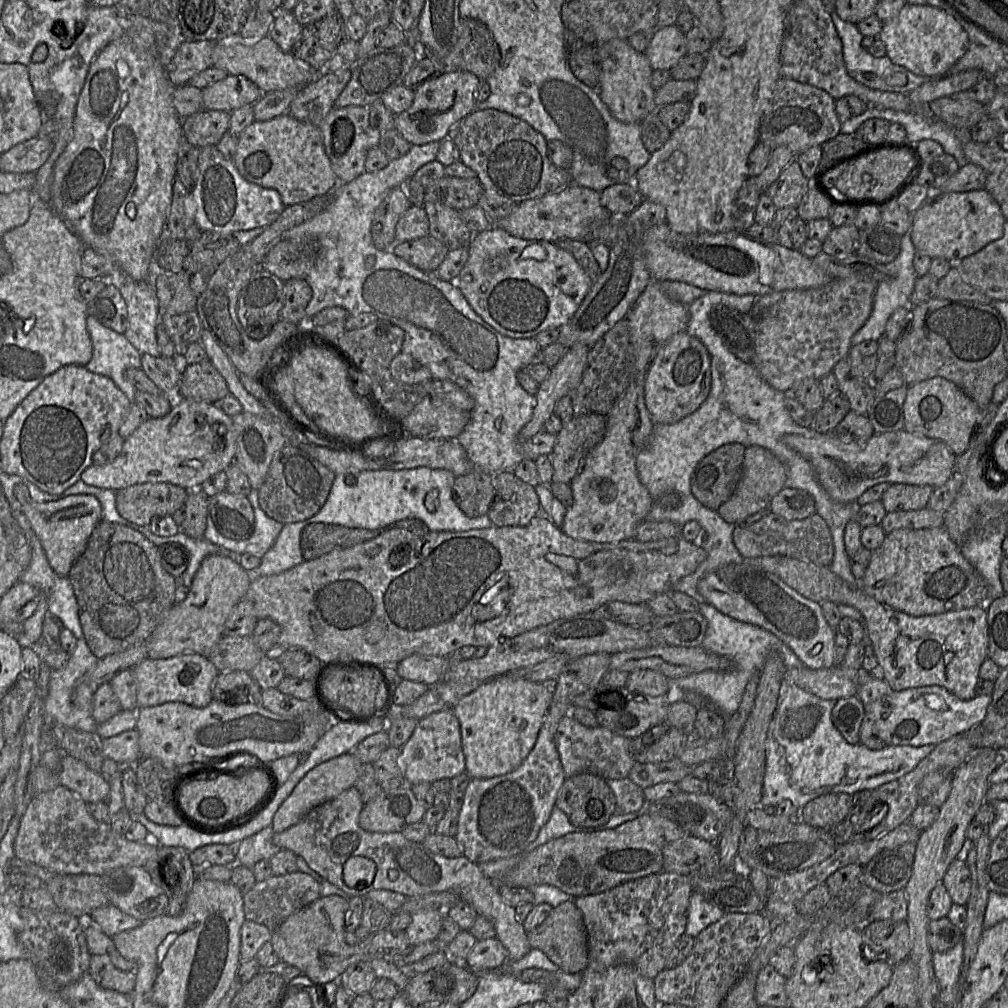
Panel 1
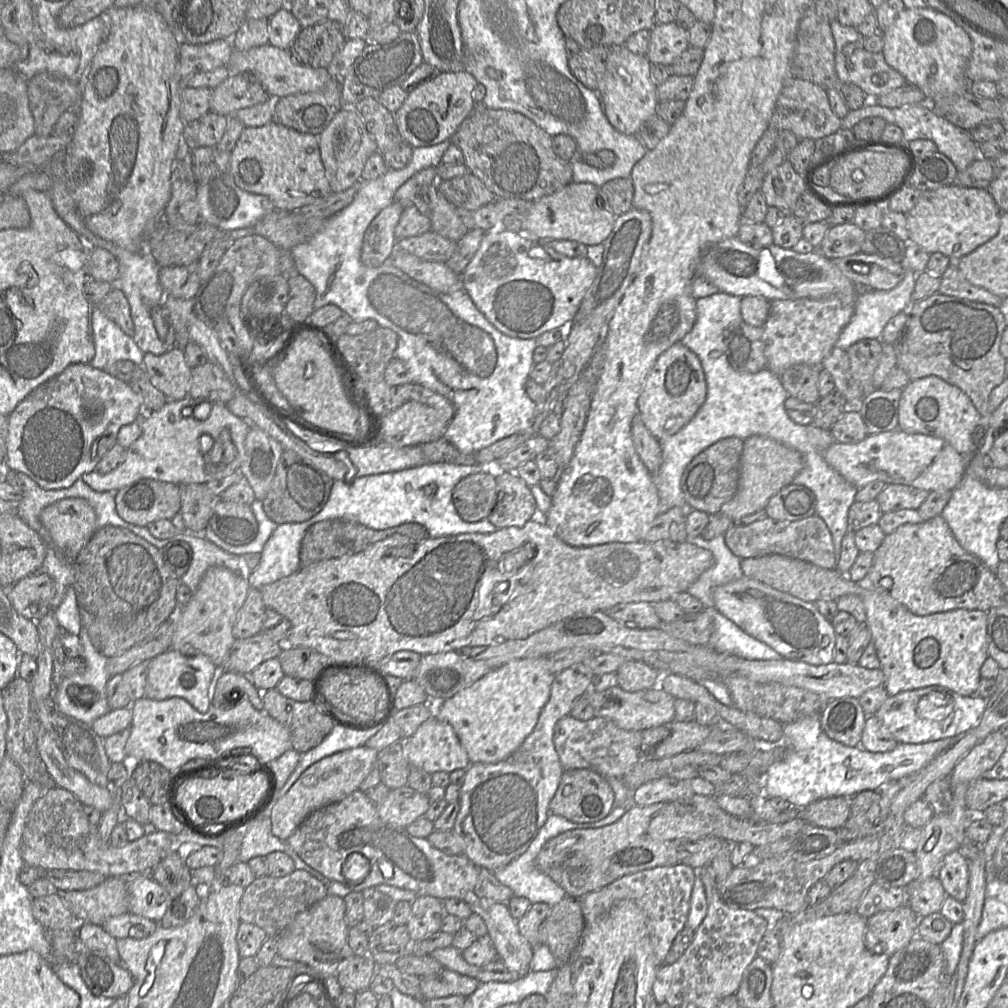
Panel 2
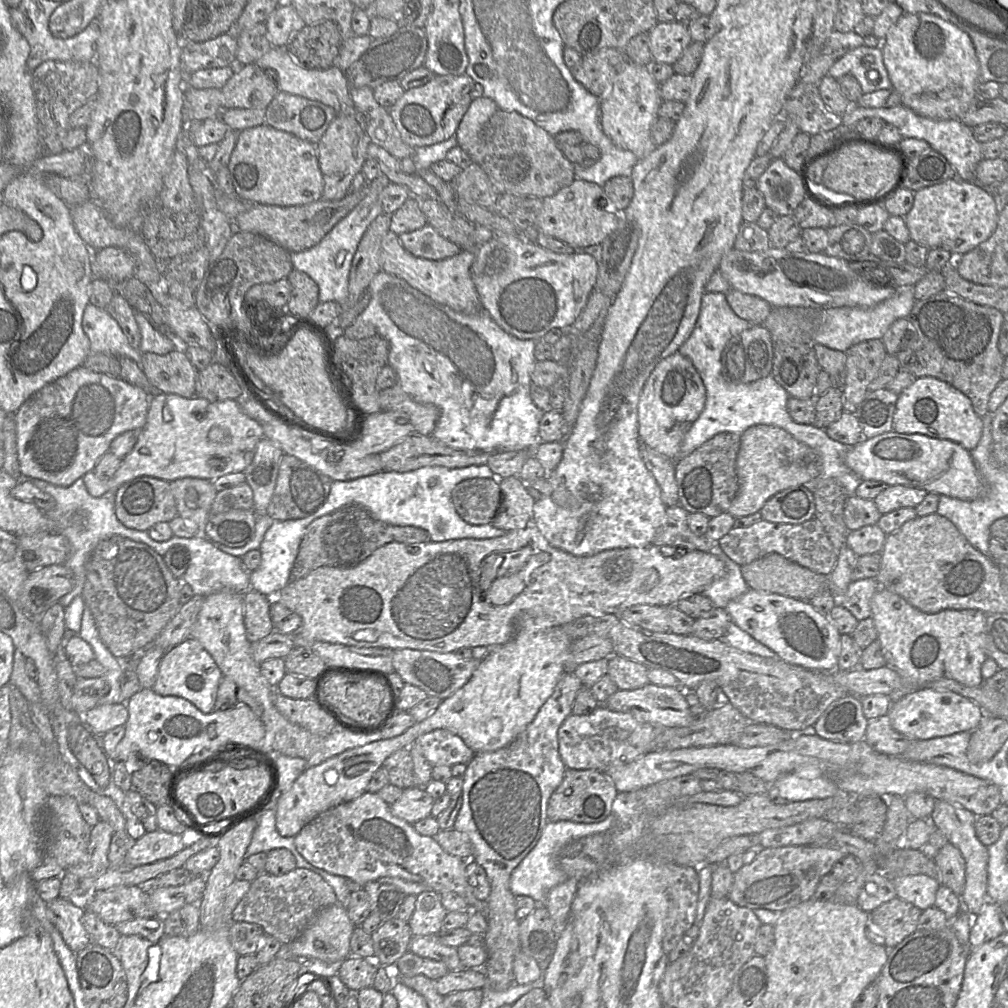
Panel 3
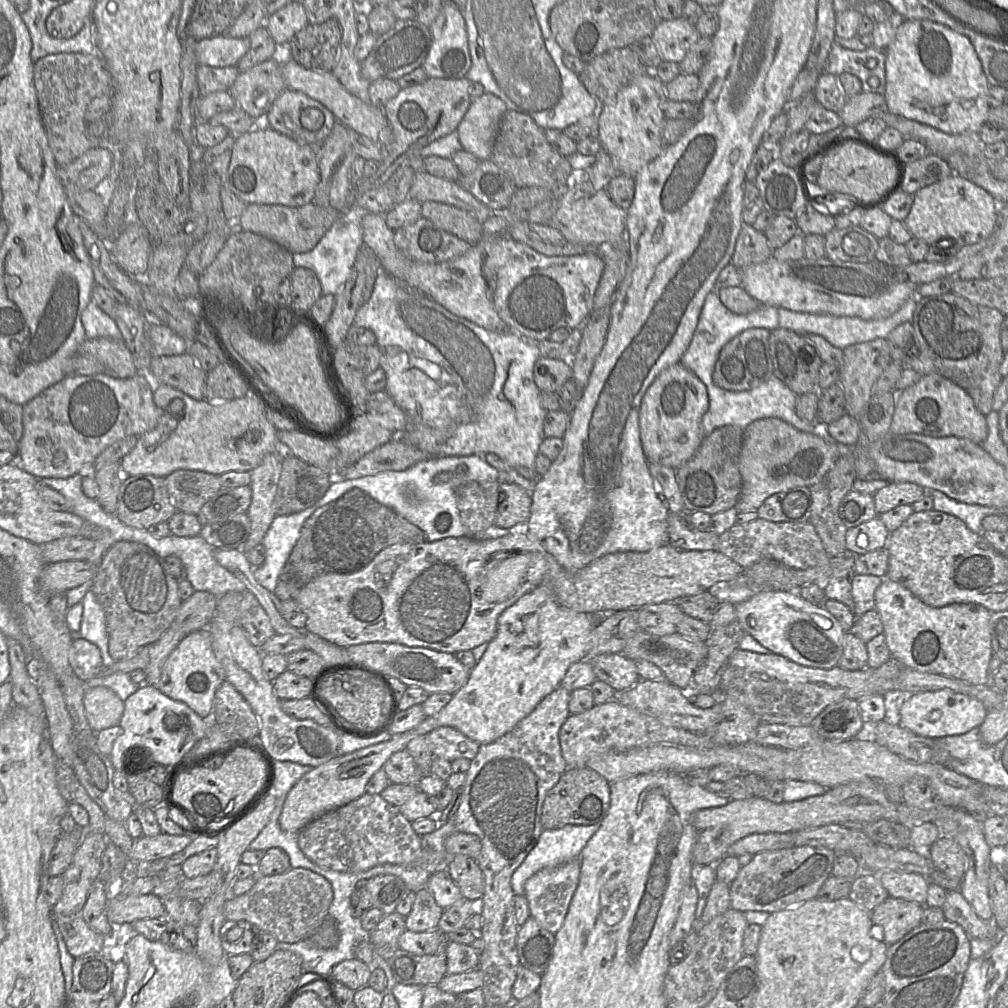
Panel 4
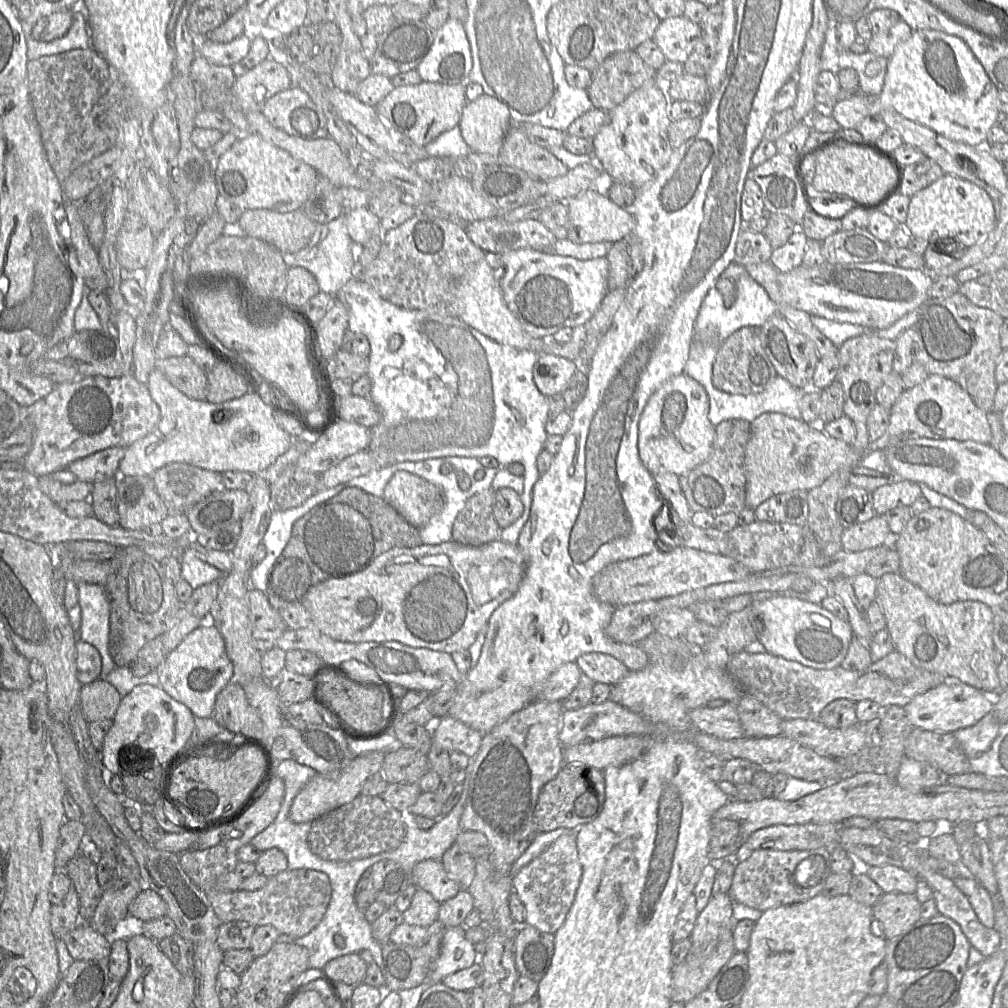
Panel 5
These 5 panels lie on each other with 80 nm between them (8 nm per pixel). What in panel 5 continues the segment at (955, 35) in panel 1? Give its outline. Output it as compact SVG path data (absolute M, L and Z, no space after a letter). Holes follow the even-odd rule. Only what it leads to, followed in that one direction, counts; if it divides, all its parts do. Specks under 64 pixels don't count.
M914 30L889 57L882 92L869 103L869 113L880 115L883 109L892 109L948 139L986 146L990 128L1001 117L997 102L998 90L963 40L934 30Z

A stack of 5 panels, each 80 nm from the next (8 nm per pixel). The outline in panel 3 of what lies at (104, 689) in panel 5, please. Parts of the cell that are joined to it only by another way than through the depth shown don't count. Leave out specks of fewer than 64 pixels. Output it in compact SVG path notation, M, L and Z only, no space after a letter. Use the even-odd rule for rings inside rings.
M125 703L103 704L79 716L96 733L103 735L117 726L124 726L128 718L128 711Z

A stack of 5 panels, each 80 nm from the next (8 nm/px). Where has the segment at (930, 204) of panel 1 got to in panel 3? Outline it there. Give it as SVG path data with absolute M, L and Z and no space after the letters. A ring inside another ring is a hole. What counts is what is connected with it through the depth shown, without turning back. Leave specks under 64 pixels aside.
M955 177L915 192L905 224L912 241L928 249L944 249L956 258L989 239L997 228L999 213L1000 205L990 191Z

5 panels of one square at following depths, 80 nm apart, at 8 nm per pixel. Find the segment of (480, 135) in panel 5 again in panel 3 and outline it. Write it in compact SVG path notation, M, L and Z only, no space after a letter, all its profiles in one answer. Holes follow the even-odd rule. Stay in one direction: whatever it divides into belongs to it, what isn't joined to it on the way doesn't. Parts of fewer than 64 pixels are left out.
M482 96L472 101L455 134L458 146L469 156L476 151L484 126L498 110L497 104L491 98Z

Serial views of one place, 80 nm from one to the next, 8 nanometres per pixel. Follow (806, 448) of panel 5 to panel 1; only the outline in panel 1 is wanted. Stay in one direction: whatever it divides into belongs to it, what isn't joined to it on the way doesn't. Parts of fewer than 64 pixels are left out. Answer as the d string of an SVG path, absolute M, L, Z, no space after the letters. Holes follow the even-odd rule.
M748 446L745 448L742 477L737 488L717 513L728 523L740 524L748 516L768 509L772 498L784 487L786 479L786 467L773 453L760 446Z

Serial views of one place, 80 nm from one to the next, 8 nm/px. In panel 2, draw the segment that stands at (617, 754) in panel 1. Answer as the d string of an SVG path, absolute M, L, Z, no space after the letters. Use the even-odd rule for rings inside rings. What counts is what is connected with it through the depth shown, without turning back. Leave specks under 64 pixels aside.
M568 715L554 730L555 750L564 771L588 769L606 778L622 779L640 761L641 738L642 732L624 730L603 717L580 721Z

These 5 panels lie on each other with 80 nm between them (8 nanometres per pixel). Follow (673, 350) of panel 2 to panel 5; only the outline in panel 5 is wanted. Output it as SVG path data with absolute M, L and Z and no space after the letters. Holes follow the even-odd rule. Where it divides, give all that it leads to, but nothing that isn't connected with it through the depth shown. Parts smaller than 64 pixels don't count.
M682 373L662 385L649 398L639 422L639 457L652 474L671 472L683 476L711 454L715 427L708 419L709 398L704 387Z

